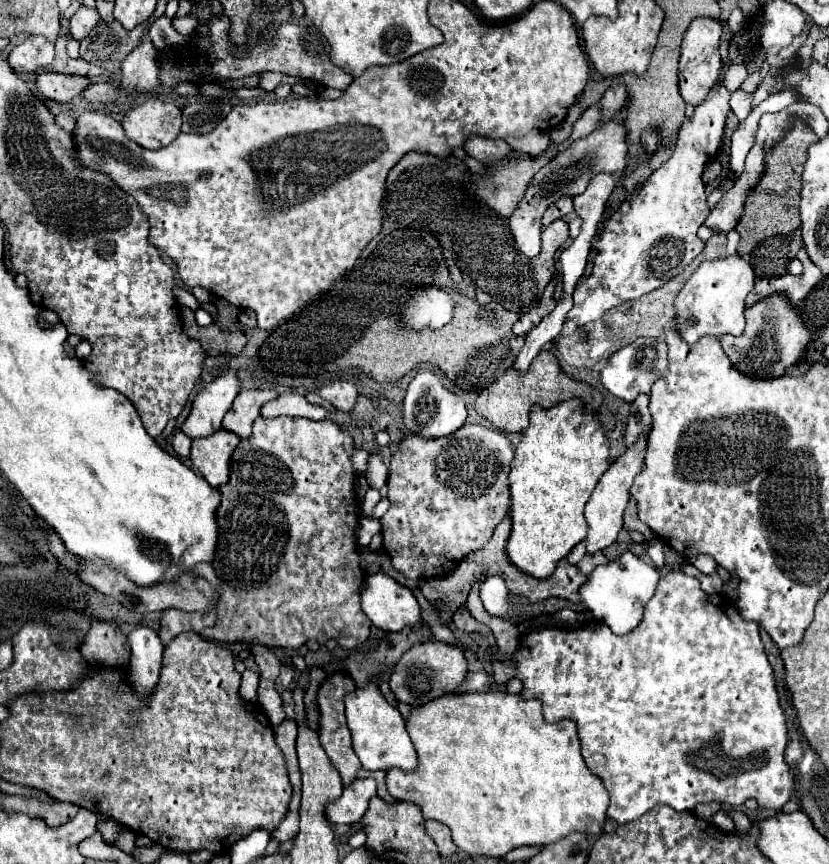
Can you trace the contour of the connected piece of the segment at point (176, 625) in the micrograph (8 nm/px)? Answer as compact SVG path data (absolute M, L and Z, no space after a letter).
M164 609L162 619L160 619L160 639L164 645L168 645L174 637L178 637L184 631L202 631L204 627L212 627L214 623L214 613L188 613L180 609Z

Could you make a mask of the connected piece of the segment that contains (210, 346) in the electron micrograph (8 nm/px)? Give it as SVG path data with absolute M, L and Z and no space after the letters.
M182 307L181 318L182 327L188 333L188 337L200 341L202 349L208 355L222 355L222 353L238 355L246 345L246 337L238 329L236 331L222 331L222 329L218 329L218 325L210 325L210 327L196 325L194 313L188 307Z

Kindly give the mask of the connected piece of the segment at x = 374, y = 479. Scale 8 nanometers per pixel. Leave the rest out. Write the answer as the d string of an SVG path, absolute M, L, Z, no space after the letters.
M370 453L370 461L368 461L368 467L366 467L366 479L368 479L368 485L374 487L374 489L382 489L386 485L388 480L388 469L382 461L382 457L378 453Z

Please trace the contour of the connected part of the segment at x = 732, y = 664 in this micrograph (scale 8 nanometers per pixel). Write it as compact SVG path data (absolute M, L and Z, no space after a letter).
M670 571L668 575L660 577L654 597L648 601L644 619L640 625L618 637L614 635L608 625L594 621L588 625L580 625L576 629L536 629L532 635L528 635L528 641L524 641L518 651L514 653L518 663L518 679L524 683L522 697L526 699L540 699L542 701L543 714L546 721L554 723L560 719L574 719L580 725L580 747L582 757L592 773L596 773L604 787L610 793L610 807L608 817L614 819L618 825L624 825L646 811L650 811L656 805L670 805L678 811L692 811L698 803L710 803L718 801L720 805L742 805L746 799L754 797L760 807L766 809L782 809L782 805L792 795L792 775L790 767L784 761L784 749L788 743L788 727L786 727L786 715L780 707L774 673L768 663L768 657L764 653L764 645L760 641L758 625L754 621L744 621L736 607L722 605L720 595L708 595L700 589L698 579L684 575L682 571Z

